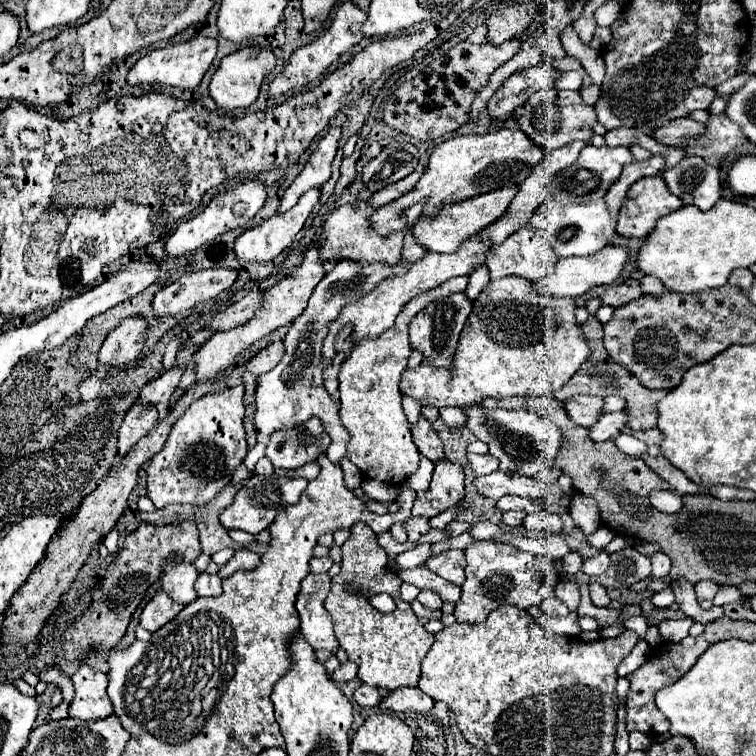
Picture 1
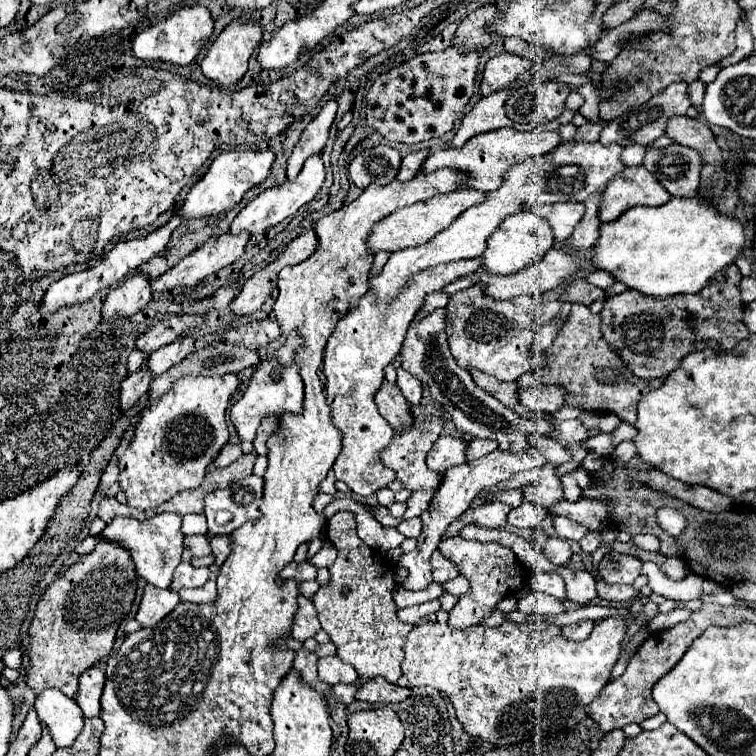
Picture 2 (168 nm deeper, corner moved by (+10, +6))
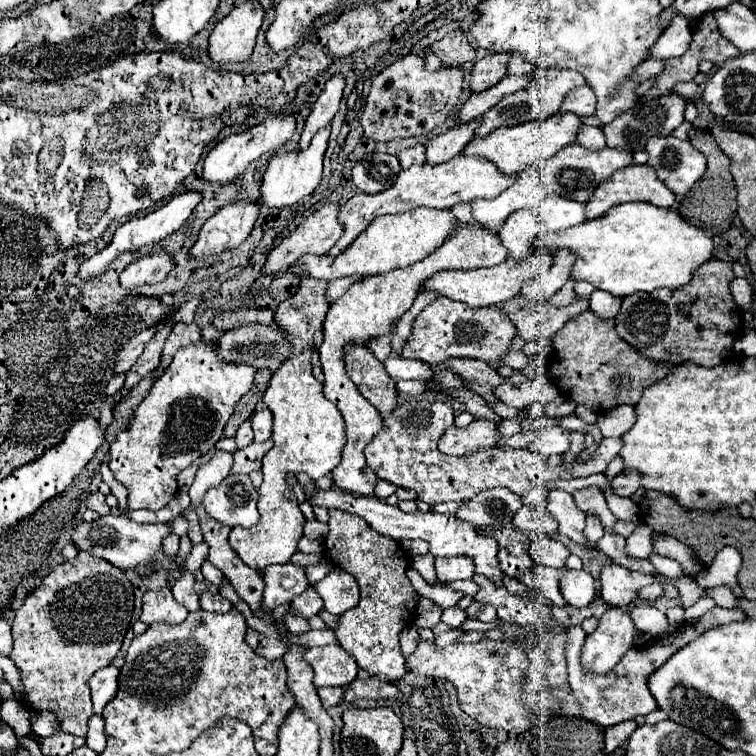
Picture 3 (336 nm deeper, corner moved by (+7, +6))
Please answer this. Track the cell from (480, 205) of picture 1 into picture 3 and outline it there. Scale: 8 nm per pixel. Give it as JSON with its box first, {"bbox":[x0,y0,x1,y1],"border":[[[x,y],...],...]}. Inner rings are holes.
{"bbox":[294,208,458,280],"border":[[[414,208],[404,214],[386,214],[376,220],[344,250],[340,256],[312,256],[304,254],[300,258],[302,264],[294,264],[294,274],[310,274],[322,280],[336,280],[344,276],[374,276],[388,272],[392,268],[404,268],[418,260],[424,260],[436,248],[448,240],[448,236],[456,230],[458,218],[448,208]]]}

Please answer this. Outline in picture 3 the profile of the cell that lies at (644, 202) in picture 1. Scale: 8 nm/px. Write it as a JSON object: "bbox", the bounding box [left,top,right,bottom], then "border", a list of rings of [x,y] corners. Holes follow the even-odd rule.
{"bbox":[586,164,676,220],"border":[[[630,164],[626,168],[620,168],[616,170],[608,180],[604,180],[592,200],[586,204],[586,218],[592,220],[592,218],[600,218],[604,216],[610,208],[618,206],[618,204],[624,204],[624,202],[650,202],[654,206],[660,206],[660,208],[672,208],[674,202],[676,202],[676,196],[672,194],[672,190],[666,188],[664,182],[660,182],[656,178],[656,170],[650,168],[648,164]]]}

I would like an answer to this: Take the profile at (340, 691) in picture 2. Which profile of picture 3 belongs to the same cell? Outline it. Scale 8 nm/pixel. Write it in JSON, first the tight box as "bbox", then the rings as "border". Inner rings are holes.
{"bbox":[318,688,344,708],"border":[[[318,688],[318,694],[322,698],[322,706],[330,708],[342,702],[344,698],[344,688]]]}

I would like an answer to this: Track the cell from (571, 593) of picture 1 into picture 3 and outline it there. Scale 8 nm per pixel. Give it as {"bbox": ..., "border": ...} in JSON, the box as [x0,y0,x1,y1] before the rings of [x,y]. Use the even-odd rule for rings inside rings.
{"bbox":[518,566,566,606],"border":[[[534,566],[526,574],[522,574],[518,580],[522,584],[526,584],[528,588],[540,590],[542,596],[552,600],[554,606],[566,604],[566,600],[562,598],[562,592],[560,592],[560,570],[554,570],[548,566]]]}

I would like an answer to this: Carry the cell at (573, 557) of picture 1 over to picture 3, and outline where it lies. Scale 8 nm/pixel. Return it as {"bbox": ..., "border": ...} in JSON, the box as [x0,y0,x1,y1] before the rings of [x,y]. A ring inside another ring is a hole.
{"bbox":[528,536,570,568],"border":[[[542,536],[538,540],[534,540],[528,548],[528,554],[532,558],[534,564],[542,564],[542,566],[552,566],[552,568],[564,568],[570,550],[556,538],[550,536]]]}

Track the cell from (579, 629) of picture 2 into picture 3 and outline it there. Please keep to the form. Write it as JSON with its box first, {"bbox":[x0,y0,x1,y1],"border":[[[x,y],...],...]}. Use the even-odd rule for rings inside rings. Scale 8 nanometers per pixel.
{"bbox":[566,606,746,728],"border":[[[716,606],[714,610],[706,612],[700,618],[688,620],[680,626],[678,636],[672,640],[672,644],[666,644],[662,638],[656,638],[652,644],[646,646],[638,646],[628,650],[622,660],[618,662],[618,666],[604,674],[604,676],[592,676],[592,674],[584,674],[582,666],[580,666],[580,646],[585,641],[587,634],[585,631],[576,624],[576,626],[568,626],[566,628],[566,660],[568,660],[568,682],[570,688],[576,696],[576,702],[580,704],[582,710],[582,718],[596,722],[604,728],[626,722],[626,720],[634,720],[636,716],[646,716],[654,710],[658,710],[656,700],[648,688],[648,678],[652,672],[656,672],[660,666],[664,666],[664,662],[676,654],[682,646],[686,646],[688,642],[692,642],[694,638],[698,638],[700,634],[704,634],[706,630],[710,630],[712,626],[720,626],[720,624],[728,624],[728,622],[740,622],[746,620],[746,612],[740,608],[720,608]]]}

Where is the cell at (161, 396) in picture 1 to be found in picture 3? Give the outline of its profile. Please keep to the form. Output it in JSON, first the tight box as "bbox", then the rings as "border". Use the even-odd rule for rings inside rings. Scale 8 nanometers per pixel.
{"bbox":[162,322,200,368],"border":[[[194,322],[190,324],[174,324],[172,332],[168,334],[166,338],[166,344],[164,344],[164,352],[162,352],[162,366],[166,368],[170,362],[172,362],[172,356],[184,348],[184,346],[192,346],[192,344],[198,344],[200,342],[200,330]]]}

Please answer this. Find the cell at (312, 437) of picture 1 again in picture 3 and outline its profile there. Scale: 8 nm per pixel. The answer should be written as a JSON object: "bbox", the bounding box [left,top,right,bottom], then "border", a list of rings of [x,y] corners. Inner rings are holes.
{"bbox":[252,408,272,442],"border":[[[260,408],[252,416],[252,430],[256,442],[266,442],[272,432],[272,412],[268,408]]]}

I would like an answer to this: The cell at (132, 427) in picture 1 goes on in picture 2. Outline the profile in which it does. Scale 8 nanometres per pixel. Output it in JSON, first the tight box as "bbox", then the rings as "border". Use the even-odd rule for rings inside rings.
{"bbox":[121,362,153,410],"border":[[[143,362],[137,372],[129,374],[121,382],[121,408],[129,410],[149,390],[151,380],[153,380],[153,372],[149,370],[147,362]]]}

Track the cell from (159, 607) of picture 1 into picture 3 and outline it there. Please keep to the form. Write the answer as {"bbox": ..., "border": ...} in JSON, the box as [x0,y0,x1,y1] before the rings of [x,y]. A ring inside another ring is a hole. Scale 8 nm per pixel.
{"bbox":[140,588,188,624],"border":[[[160,588],[160,590],[148,590],[144,594],[144,604],[142,604],[142,614],[140,620],[144,624],[152,622],[182,622],[188,616],[188,610],[178,604],[172,596],[170,588]]]}

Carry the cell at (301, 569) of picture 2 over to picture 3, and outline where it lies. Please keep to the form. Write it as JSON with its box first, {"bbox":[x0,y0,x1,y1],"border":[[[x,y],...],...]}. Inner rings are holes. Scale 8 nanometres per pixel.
{"bbox":[264,564,310,610],"border":[[[274,564],[264,572],[264,608],[274,610],[284,602],[292,602],[294,596],[302,594],[310,584],[302,566],[296,564]]]}

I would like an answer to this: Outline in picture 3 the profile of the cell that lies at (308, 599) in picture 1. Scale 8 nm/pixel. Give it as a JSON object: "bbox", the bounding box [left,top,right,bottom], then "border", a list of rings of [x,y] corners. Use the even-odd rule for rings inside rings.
{"bbox":[290,588,322,618],"border":[[[308,588],[306,592],[302,592],[300,596],[296,596],[292,600],[292,606],[290,606],[290,612],[294,616],[302,616],[302,618],[310,618],[314,614],[318,614],[322,610],[322,598],[316,594],[314,588]]]}

